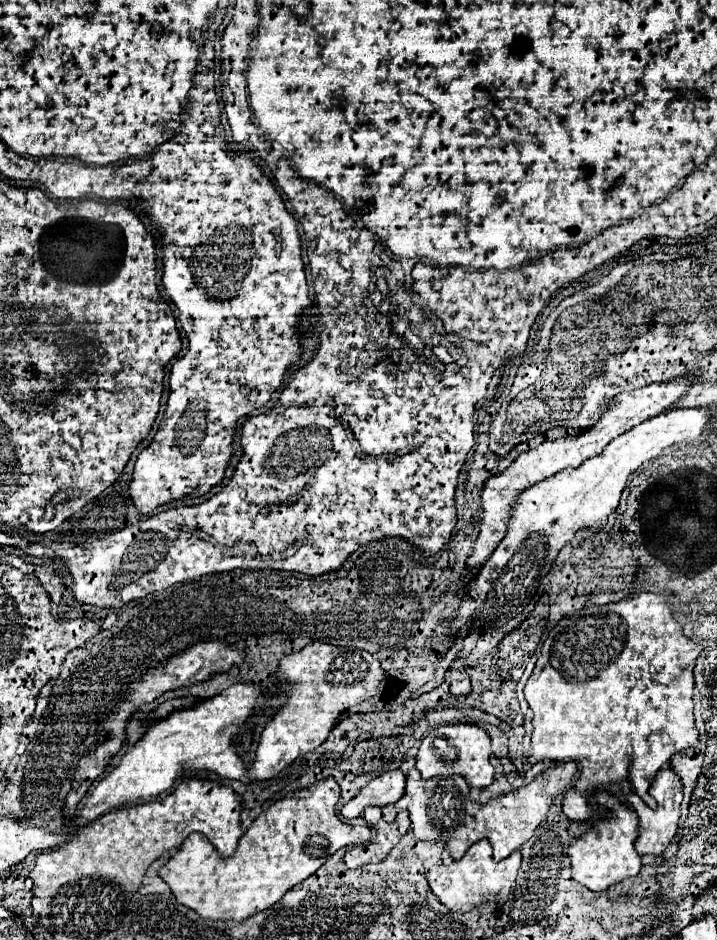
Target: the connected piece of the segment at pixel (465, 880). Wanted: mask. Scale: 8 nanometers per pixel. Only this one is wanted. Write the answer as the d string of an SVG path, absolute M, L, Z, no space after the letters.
M482 839L474 843L460 861L454 861L450 865L432 867L426 879L428 879L432 893L438 897L438 901L454 913L468 913L474 907L480 907L486 903L496 903L496 909L502 909L514 891L516 877L522 865L522 855L520 851L514 851L510 857L496 863L490 853L492 849L490 849L488 839Z

